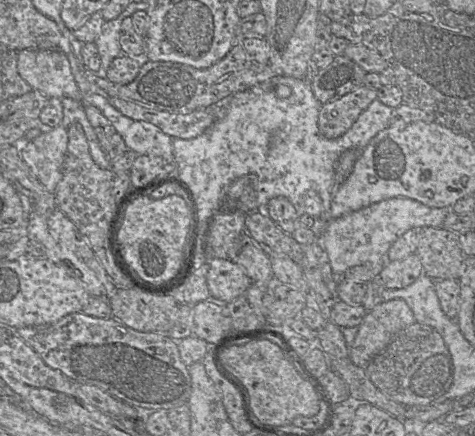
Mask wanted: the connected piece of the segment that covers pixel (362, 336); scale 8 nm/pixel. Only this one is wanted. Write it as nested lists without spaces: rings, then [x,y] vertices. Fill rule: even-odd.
[[[393,299],[381,303],[368,311],[357,327],[357,335],[350,346],[349,360],[365,368],[397,333],[415,322],[413,312],[404,300]]]

